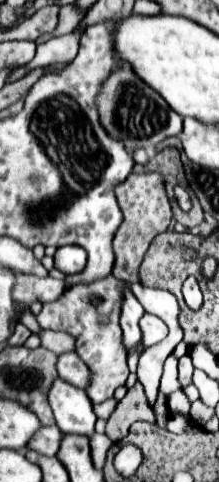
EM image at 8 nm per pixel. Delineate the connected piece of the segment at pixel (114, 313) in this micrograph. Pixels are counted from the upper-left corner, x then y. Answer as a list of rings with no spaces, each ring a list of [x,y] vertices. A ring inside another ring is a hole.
[[[108,275],[106,279],[98,279],[94,283],[78,283],[68,287],[62,297],[52,303],[44,303],[42,311],[36,315],[36,321],[44,329],[66,331],[76,339],[76,353],[78,357],[90,367],[92,371],[92,385],[88,387],[88,397],[92,403],[102,403],[114,395],[118,387],[122,387],[128,379],[128,365],[126,365],[126,349],[122,347],[122,331],[118,323],[118,307],[124,299],[124,289],[128,287],[126,281],[114,279]],[[90,295],[100,295],[104,301],[94,307],[90,303]]]

